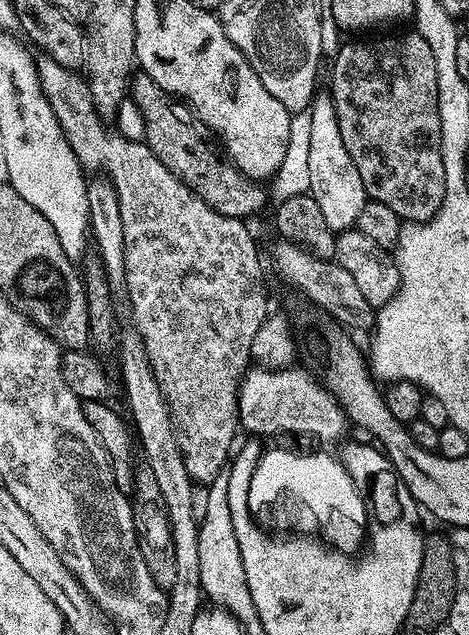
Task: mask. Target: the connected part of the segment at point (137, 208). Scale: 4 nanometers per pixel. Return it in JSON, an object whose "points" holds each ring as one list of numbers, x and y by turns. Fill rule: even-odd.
{"points":[[44,55,36,58,37,74,43,95,47,103,51,103,51,111,55,111,55,119,59,119,59,127,63,127,63,135,67,135,67,143,71,143,71,151,75,151,75,159,79,159,82,170,100,171,108,177,109,182,115,187,119,195,119,216,123,219,123,263,125,264,125,297,129,301,129,313,133,316,132,328,136,329,141,337,143,347,147,351,147,359,151,363,151,371,163,391,163,399,171,411,171,423,179,443,179,451,183,451,183,467,187,467,187,475,199,485,209,485,219,475,219,471,230,464,231,454,234,452,233,436,239,433,239,422,237,420,237,387,241,384,241,378,245,376,251,365,251,343,255,343,255,334,259,327,269,316,269,293,265,290,265,273,261,270,263,257,257,254,257,245,249,234,249,229,244,220,239,217,228,217,219,215,207,204,202,197,197,197,186,185,155,155,150,151,144,141,132,141,127,139,116,128,108,129,106,118,100,117,97,113,95,103,91,99,88,80,78,70,59,67,55,59]]}

